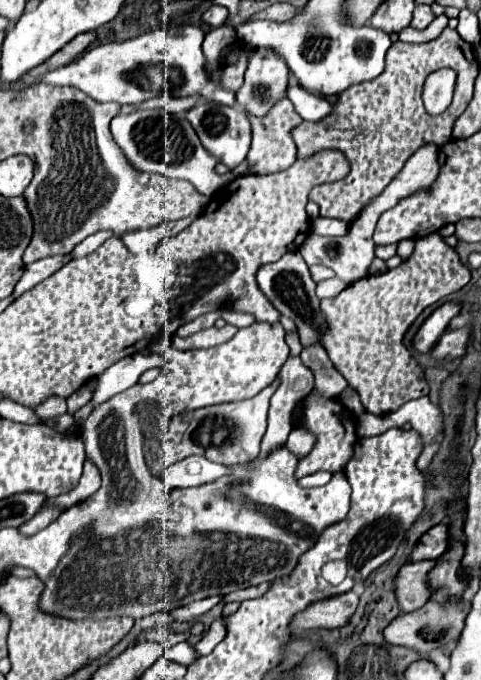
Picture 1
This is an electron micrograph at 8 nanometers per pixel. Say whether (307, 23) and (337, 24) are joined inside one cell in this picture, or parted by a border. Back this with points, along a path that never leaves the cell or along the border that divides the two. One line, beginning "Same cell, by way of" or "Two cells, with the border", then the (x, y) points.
Same cell, by way of (322, 25)

